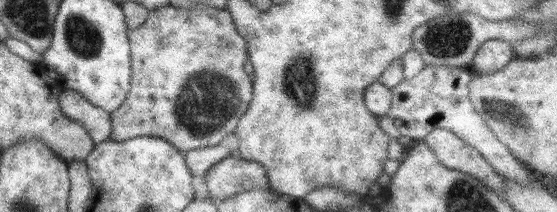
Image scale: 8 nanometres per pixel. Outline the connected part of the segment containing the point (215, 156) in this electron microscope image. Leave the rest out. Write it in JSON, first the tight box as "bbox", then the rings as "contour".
{"bbox":[184,144,229,189],"contour":[[[221,144],[184,152],[187,167],[193,177],[192,184],[194,187],[203,189],[208,171],[229,155],[229,149],[221,146]]]}

